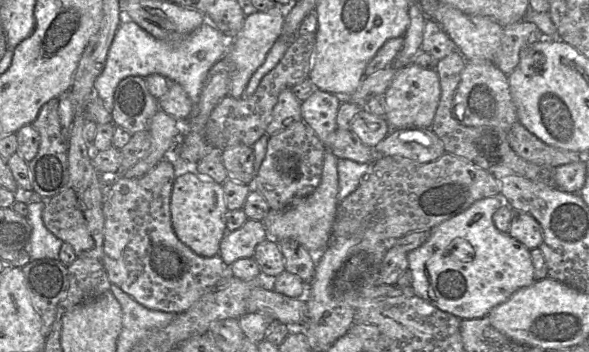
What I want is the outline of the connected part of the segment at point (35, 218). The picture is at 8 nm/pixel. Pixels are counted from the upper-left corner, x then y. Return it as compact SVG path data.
M27 200L27 203L29 208L27 219L32 227L32 232L24 249L31 260L59 259L59 252L64 242L46 228L43 221L44 202L41 200Z

